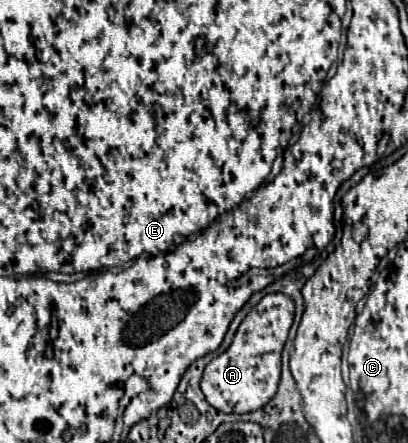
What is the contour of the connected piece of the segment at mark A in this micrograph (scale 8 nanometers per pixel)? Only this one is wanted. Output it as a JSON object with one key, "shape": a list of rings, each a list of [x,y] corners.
{"shape":[[[267,294],[237,328],[233,344],[205,366],[201,390],[207,402],[221,412],[255,412],[277,392],[281,376],[281,350],[293,324],[295,304],[285,294]]]}

